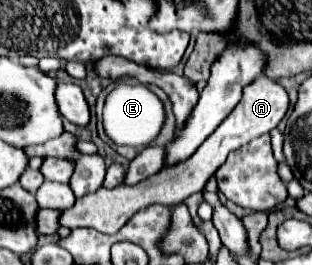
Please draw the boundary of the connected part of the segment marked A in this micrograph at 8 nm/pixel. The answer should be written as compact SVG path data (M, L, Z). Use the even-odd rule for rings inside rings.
M258 76L254 82L244 86L242 98L236 104L236 108L204 140L204 144L196 150L196 154L192 154L192 158L188 158L176 166L162 168L158 174L154 174L152 178L146 178L144 182L138 182L136 186L118 186L112 190L98 188L96 192L84 196L84 198L78 198L72 208L60 212L60 220L58 220L60 226L66 226L70 230L94 228L104 234L116 234L132 218L132 214L136 214L136 210L140 210L152 202L164 204L164 206L174 206L182 200L186 200L188 196L204 190L206 182L216 174L216 170L224 164L226 156L232 150L238 150L240 146L248 144L252 138L262 136L262 134L270 132L272 128L276 128L278 122L284 118L286 110L288 110L286 90L280 84L276 84L272 78Z

